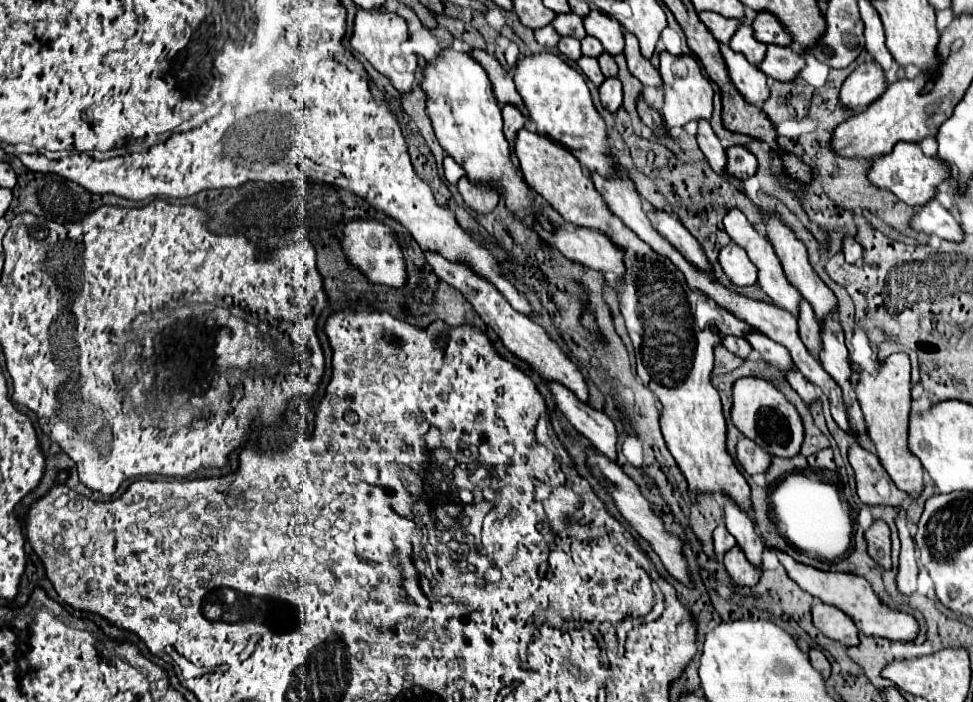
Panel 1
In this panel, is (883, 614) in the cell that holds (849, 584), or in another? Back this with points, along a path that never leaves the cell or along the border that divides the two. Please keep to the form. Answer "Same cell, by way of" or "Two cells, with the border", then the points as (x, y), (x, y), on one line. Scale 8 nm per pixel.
Same cell, by way of (866, 598)

